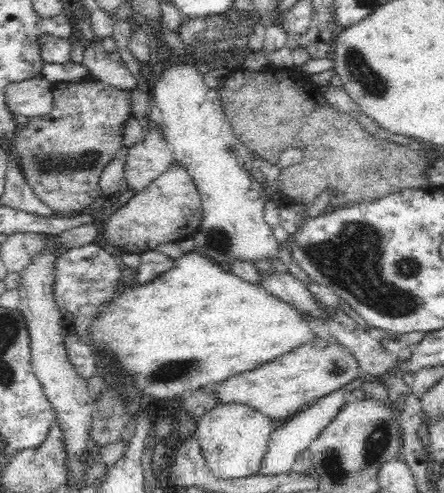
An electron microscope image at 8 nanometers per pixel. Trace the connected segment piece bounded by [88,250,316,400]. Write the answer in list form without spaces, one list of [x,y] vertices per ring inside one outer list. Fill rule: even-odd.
[[[199,250],[183,254],[181,258],[176,259],[176,264],[170,270],[160,274],[158,278],[154,278],[154,280],[146,282],[146,284],[133,284],[131,287],[122,287],[122,289],[124,289],[122,292],[117,291],[112,296],[112,300],[108,300],[104,306],[100,306],[100,310],[96,314],[98,318],[94,318],[92,326],[90,326],[92,344],[88,344],[88,346],[90,346],[94,355],[110,354],[113,356],[119,362],[119,368],[133,378],[134,386],[154,400],[181,397],[200,388],[211,388],[216,383],[224,382],[228,377],[254,370],[254,368],[258,368],[270,362],[270,360],[294,350],[294,348],[300,348],[302,344],[312,342],[316,338],[316,334],[310,328],[310,316],[298,311],[288,301],[282,301],[280,297],[268,293],[264,287],[242,280],[239,276],[228,271],[228,268],[219,269],[214,262],[203,256]]]

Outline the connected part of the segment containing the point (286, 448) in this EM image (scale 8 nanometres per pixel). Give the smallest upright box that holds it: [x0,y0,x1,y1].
[254,386,352,476]

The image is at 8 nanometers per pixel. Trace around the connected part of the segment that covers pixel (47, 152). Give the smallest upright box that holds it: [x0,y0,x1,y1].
[12,79,132,215]

